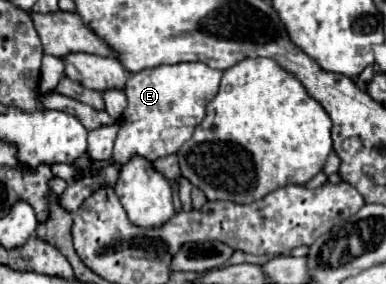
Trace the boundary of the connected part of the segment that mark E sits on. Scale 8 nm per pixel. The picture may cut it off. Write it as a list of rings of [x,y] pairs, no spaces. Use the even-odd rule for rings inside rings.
[[[176,63],[144,69],[126,83],[128,109],[120,117],[120,131],[114,145],[114,161],[126,163],[134,153],[156,161],[176,153],[182,143],[192,139],[196,125],[206,117],[208,103],[216,97],[222,73],[204,63]]]

